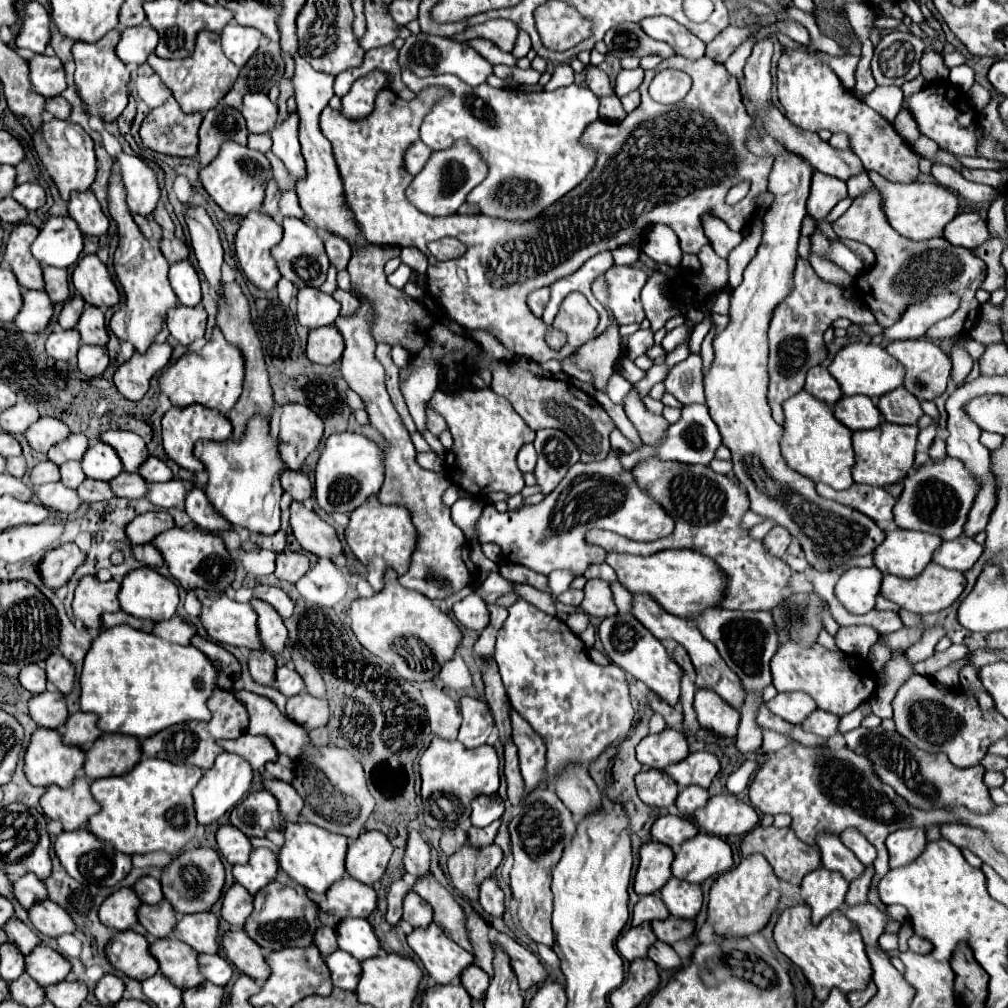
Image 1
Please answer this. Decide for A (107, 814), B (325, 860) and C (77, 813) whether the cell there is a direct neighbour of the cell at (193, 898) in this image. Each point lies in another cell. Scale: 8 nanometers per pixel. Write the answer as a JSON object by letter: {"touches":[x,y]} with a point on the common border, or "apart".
{"A":{"touches":[181,851]},"B":"apart","C":"apart"}

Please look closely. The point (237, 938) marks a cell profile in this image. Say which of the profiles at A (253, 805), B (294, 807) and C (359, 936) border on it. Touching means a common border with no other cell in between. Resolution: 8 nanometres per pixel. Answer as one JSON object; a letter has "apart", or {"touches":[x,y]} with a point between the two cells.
{"A":"apart","B":"apart","C":"apart"}

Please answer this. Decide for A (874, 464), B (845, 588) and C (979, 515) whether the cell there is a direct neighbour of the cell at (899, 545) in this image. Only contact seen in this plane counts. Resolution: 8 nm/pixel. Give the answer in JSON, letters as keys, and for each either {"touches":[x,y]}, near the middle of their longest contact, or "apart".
{"A":"apart","B":{"touches":[878,569]},"C":"apart"}

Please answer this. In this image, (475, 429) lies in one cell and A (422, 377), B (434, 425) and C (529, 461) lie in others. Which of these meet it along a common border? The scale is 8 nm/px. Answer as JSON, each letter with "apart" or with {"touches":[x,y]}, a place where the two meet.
{"A":{"touches":[431,397]},"B":{"touches":[439,414]},"C":{"touches":[517,455]}}

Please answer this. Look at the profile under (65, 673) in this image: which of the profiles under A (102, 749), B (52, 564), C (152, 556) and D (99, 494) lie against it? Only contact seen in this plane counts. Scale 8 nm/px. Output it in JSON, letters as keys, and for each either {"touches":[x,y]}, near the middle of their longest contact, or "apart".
{"A":"apart","B":"apart","C":"apart","D":"apart"}

